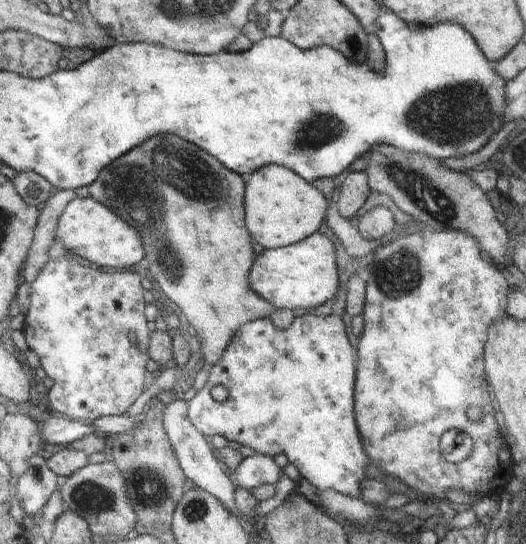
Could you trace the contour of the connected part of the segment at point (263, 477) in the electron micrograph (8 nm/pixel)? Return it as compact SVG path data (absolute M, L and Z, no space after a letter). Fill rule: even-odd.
M260 453L245 457L234 471L235 484L248 491L261 484L276 485L283 476L283 469L274 459Z

